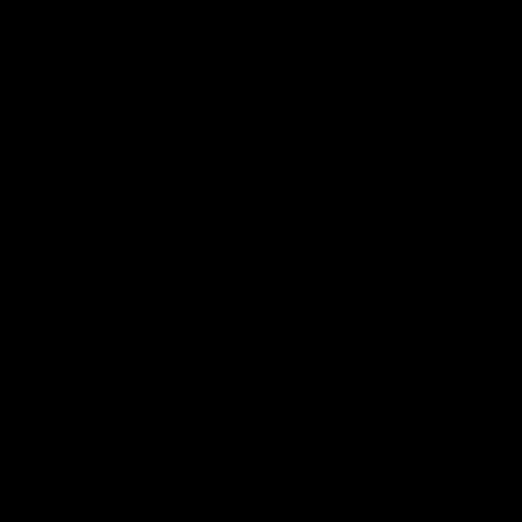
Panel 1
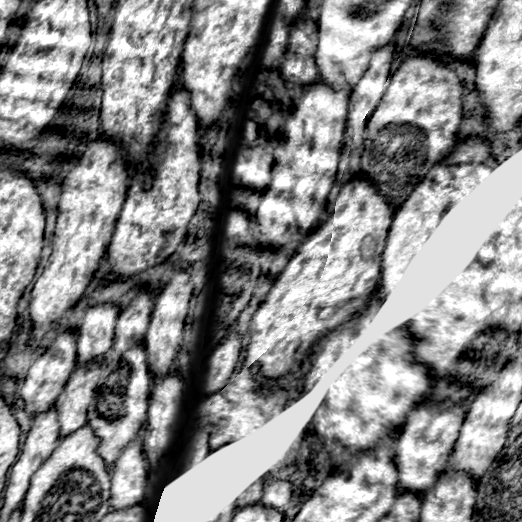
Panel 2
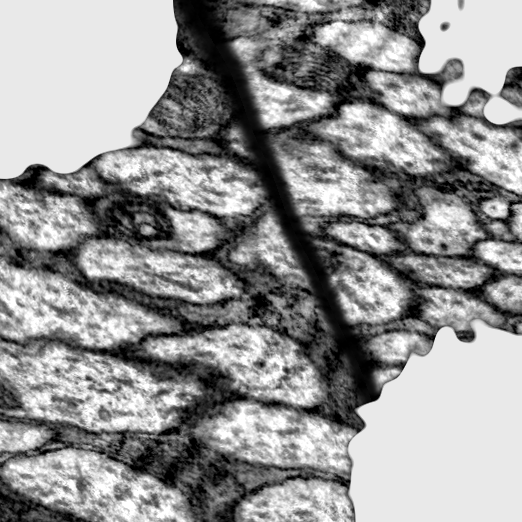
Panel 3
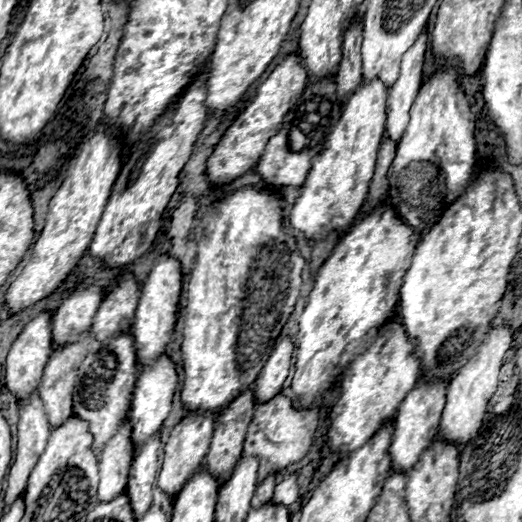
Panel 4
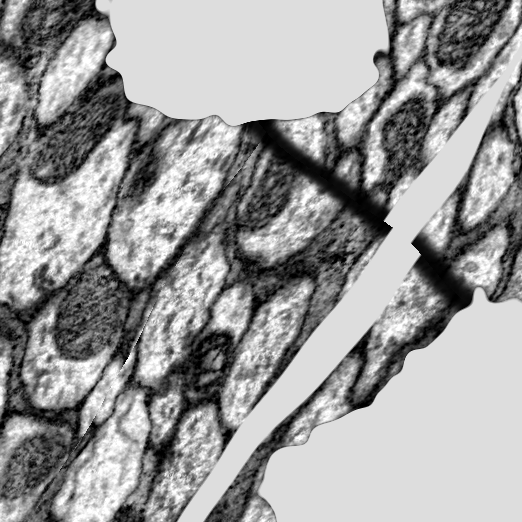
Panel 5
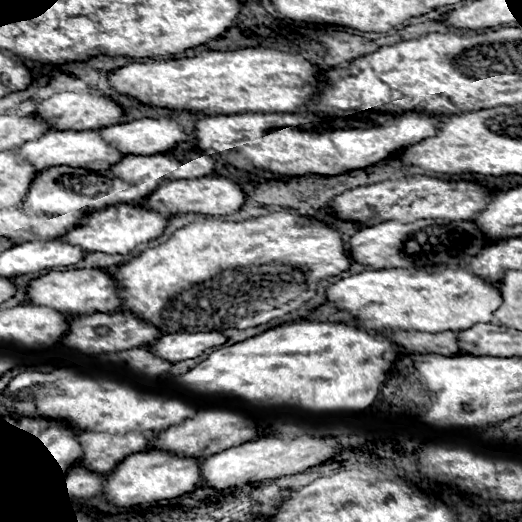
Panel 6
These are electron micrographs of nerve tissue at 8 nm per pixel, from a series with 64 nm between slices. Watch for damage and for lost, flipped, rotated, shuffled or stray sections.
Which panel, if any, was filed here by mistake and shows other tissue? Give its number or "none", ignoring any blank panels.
none

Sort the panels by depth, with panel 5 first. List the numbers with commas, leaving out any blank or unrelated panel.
5, 3, 2, 4, 6

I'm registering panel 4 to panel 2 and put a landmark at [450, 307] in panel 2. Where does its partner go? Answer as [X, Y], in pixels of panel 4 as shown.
[431, 310]

